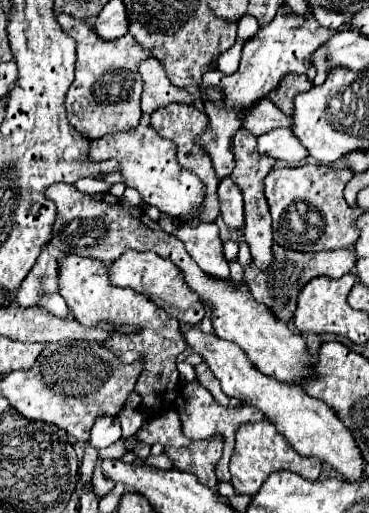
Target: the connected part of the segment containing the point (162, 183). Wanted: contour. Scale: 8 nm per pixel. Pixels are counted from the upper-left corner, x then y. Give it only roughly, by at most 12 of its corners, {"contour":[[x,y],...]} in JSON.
{"contour":[[151,126],[89,144],[91,162],[115,160],[129,188],[183,218],[203,182],[177,164],[175,144]]}

